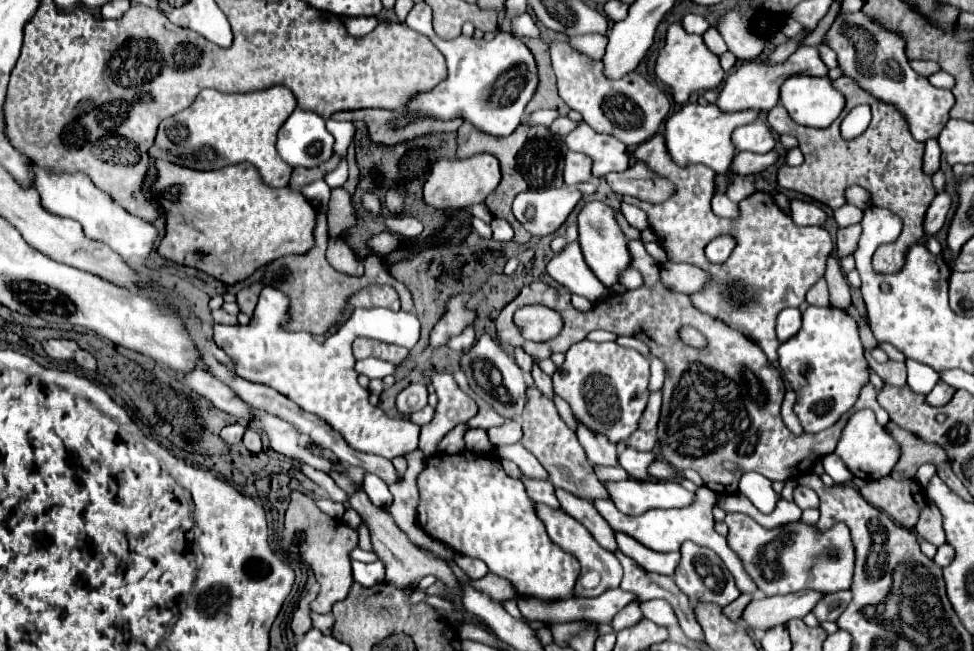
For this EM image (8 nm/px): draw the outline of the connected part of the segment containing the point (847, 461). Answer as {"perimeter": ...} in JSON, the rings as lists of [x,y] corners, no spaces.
{"perimeter":[[[857,412],[849,418],[849,422],[841,434],[841,440],[835,448],[835,454],[853,472],[853,476],[863,478],[863,480],[879,480],[879,478],[891,474],[893,466],[897,464],[897,460],[901,456],[901,448],[885,430],[885,426],[881,426],[875,420],[873,412]]]}

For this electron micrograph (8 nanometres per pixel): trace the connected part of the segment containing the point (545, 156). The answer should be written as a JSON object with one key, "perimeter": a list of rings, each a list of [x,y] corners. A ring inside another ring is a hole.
{"perimeter":[[[463,124],[459,128],[457,142],[459,142],[457,158],[467,158],[467,156],[473,156],[473,154],[479,154],[479,152],[487,152],[487,154],[493,154],[501,162],[503,180],[495,188],[495,192],[489,194],[485,204],[487,204],[487,208],[491,210],[491,214],[495,218],[503,218],[511,224],[511,228],[515,230],[513,242],[527,244],[531,240],[531,234],[521,226],[521,222],[515,220],[515,216],[511,212],[511,202],[519,192],[537,190],[537,188],[541,188],[541,190],[561,188],[565,184],[563,182],[563,164],[565,164],[567,146],[565,146],[563,138],[551,134],[547,126],[519,124],[515,128],[515,132],[511,132],[509,136],[491,136],[491,134],[485,134],[485,132],[477,130],[473,124]]]}

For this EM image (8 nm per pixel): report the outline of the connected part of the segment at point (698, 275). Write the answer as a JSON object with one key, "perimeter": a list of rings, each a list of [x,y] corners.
{"perimeter":[[[665,262],[661,268],[661,280],[667,286],[673,286],[673,290],[681,290],[685,294],[695,294],[711,282],[711,274],[697,266]]]}

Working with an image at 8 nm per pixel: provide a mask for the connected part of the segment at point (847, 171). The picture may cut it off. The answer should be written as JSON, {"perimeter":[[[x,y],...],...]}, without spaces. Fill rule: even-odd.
{"perimeter":[[[843,76],[835,80],[835,86],[845,94],[845,110],[841,112],[841,118],[833,122],[827,128],[809,128],[809,126],[797,126],[789,112],[777,104],[773,110],[769,110],[769,126],[777,134],[791,134],[799,140],[799,148],[805,156],[805,162],[801,166],[781,166],[777,174],[779,186],[787,190],[795,190],[799,194],[805,194],[829,208],[841,208],[845,204],[845,188],[859,184],[867,188],[873,196],[873,204],[881,208],[893,210],[901,220],[903,220],[903,234],[893,242],[891,246],[879,248],[873,254],[873,268],[883,274],[893,274],[903,268],[905,254],[909,246],[917,244],[919,240],[925,238],[923,230],[923,220],[925,212],[931,206],[933,198],[937,196],[931,176],[923,172],[923,152],[925,144],[913,140],[909,132],[909,124],[905,116],[887,102],[879,102],[873,98],[869,92],[865,92],[861,86],[857,86],[855,80]],[[859,104],[869,104],[873,112],[873,120],[869,128],[853,138],[853,140],[843,140],[841,138],[841,120]]]}

